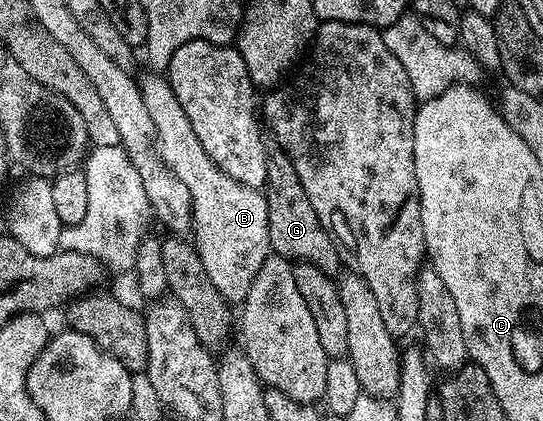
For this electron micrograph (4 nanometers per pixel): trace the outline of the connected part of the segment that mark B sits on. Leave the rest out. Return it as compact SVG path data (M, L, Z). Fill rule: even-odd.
M152 70L146 73L139 80L143 106L147 106L151 122L155 122L161 161L183 186L187 186L193 203L192 243L199 258L203 258L203 266L215 290L219 290L230 305L240 305L247 298L247 290L251 290L255 274L259 274L259 266L263 266L271 254L265 193L259 188L243 186L243 182L235 182L231 174L223 174L223 170L207 158L207 150L199 146L199 138L195 138L195 130L191 130L191 122L187 122L187 114L179 98L175 98L175 90L171 90L168 79Z

